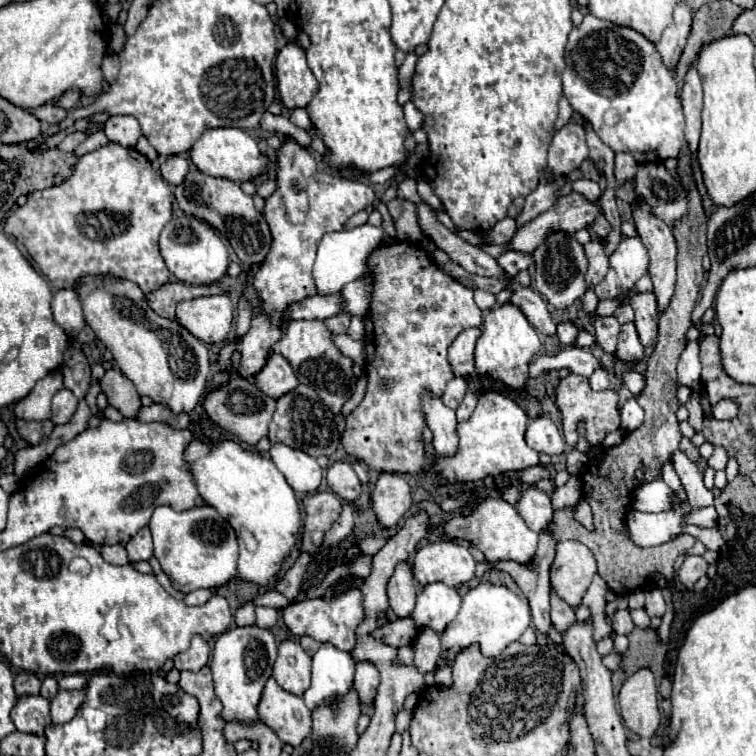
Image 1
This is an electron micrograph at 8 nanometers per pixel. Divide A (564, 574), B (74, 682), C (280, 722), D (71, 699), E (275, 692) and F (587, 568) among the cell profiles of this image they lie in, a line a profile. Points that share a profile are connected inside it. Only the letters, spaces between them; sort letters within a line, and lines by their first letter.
A F
B
C E
D

